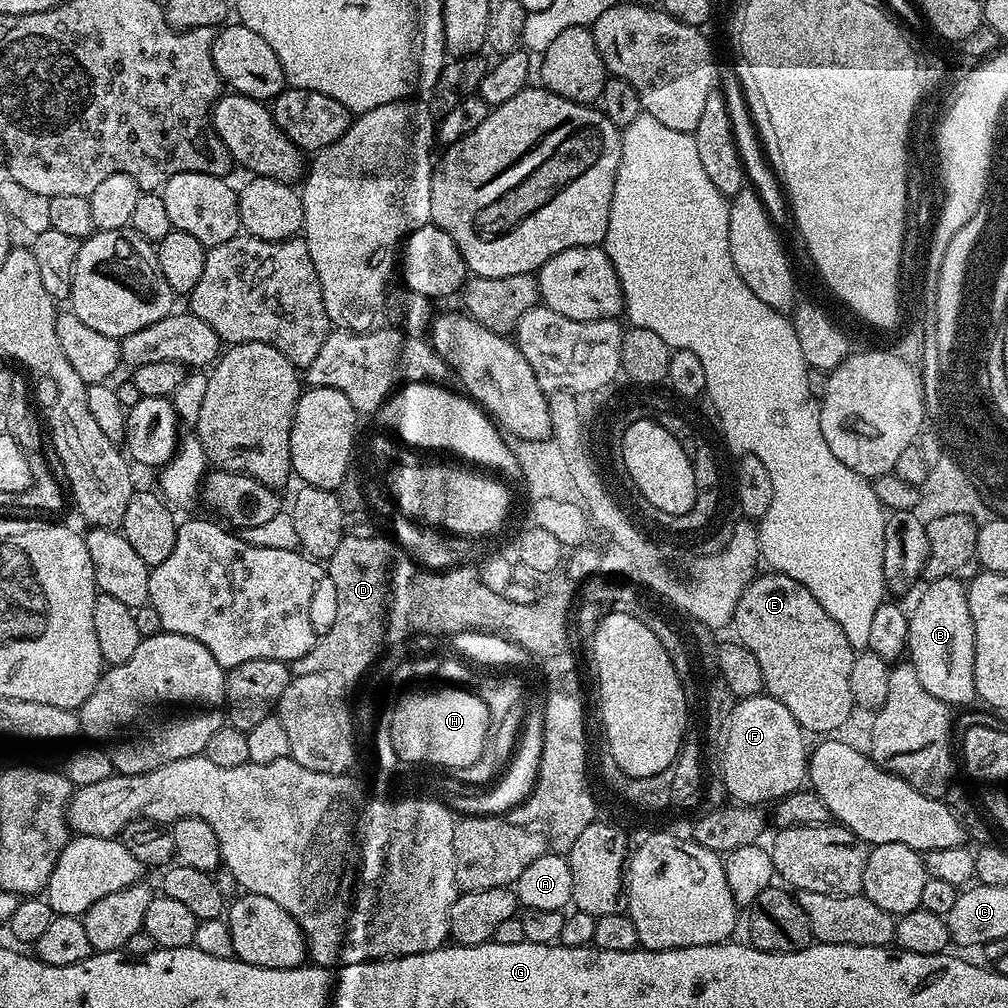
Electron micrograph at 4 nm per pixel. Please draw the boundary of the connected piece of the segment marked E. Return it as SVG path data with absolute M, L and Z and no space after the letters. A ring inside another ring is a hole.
M781 572L765 573L751 581L738 602L734 617L736 639L758 658L764 692L782 702L805 733L839 733L854 709L850 694L854 649L846 642L842 626L826 614L806 586Z

